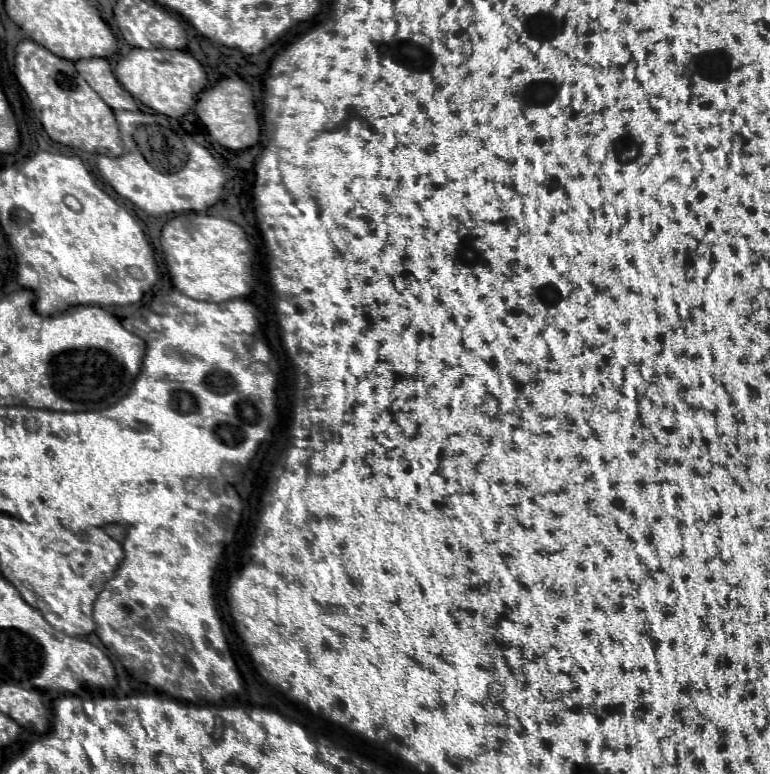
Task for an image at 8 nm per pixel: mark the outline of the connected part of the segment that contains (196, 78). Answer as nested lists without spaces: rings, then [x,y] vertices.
[[[132,48],[116,66],[116,80],[144,106],[156,110],[158,114],[180,118],[196,104],[196,96],[206,86],[206,72],[200,62],[184,50],[142,50]]]

